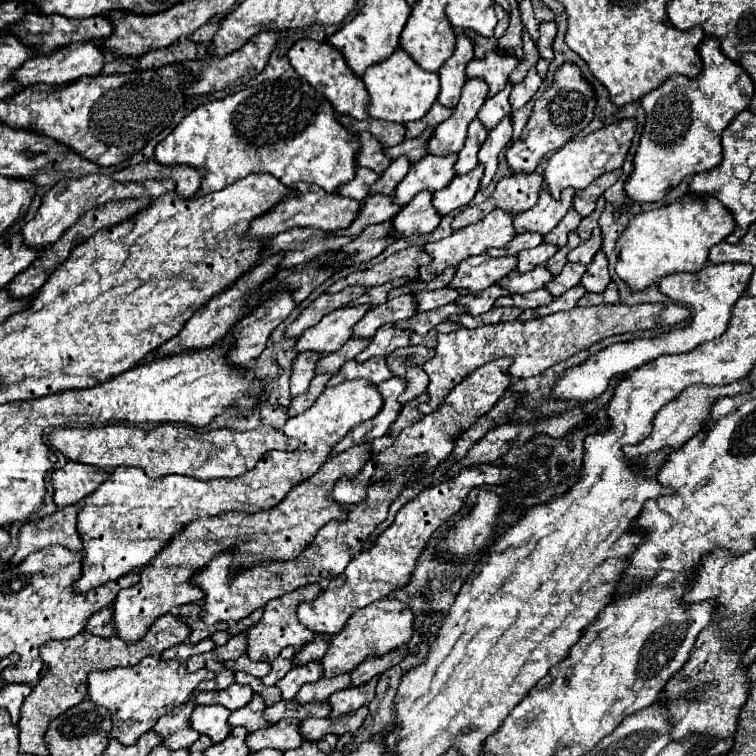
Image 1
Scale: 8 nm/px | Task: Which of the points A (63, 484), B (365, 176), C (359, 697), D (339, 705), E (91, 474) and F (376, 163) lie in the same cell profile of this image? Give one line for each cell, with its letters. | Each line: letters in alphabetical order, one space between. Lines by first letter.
A E
B
C D
F

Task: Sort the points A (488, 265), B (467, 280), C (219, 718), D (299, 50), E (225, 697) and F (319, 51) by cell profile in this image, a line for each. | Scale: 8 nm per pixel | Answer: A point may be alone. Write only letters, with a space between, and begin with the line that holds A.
A B
C
D F
E

